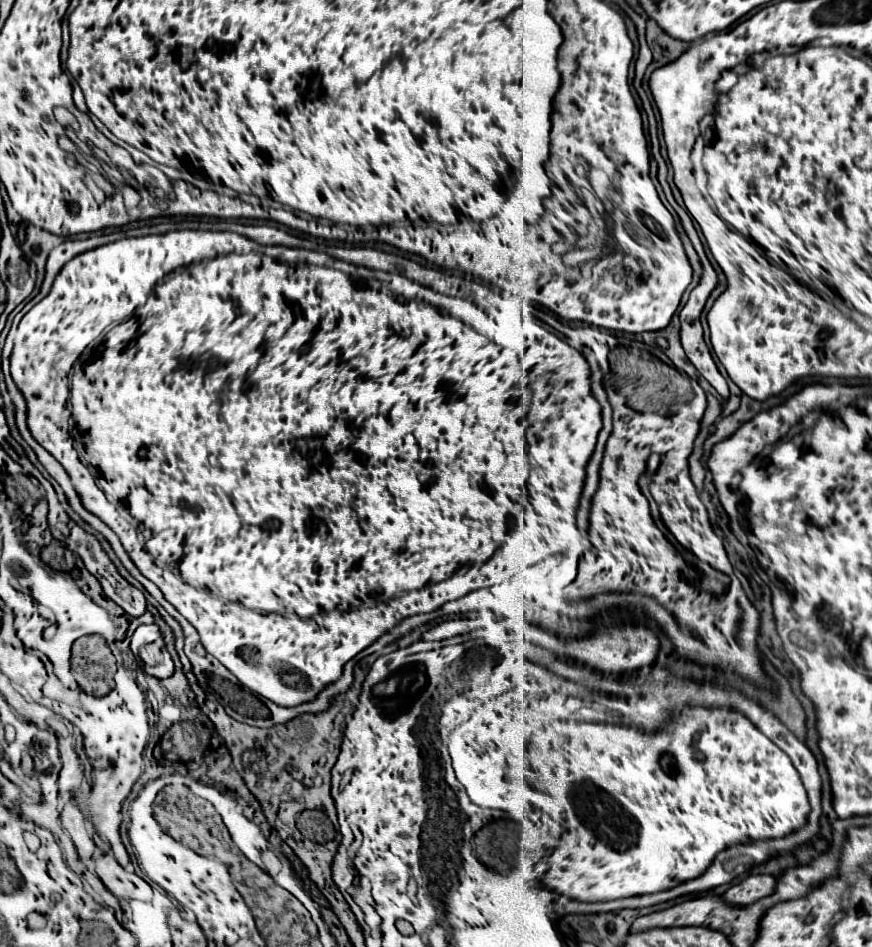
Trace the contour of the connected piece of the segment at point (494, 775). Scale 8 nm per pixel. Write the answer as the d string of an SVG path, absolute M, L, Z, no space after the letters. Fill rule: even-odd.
M492 704L492 710L490 710L490 706L484 706L470 722L466 722L458 730L454 730L454 734L450 736L450 756L452 756L452 762L454 762L456 778L464 784L470 800L478 806L492 808L492 810L502 810L502 812L508 812L510 816L516 810L516 806L520 806L522 840L532 840L534 856L538 856L538 862L548 864L548 868L544 870L540 882L548 890L552 890L556 894L562 894L570 900L608 902L608 900L620 900L620 898L628 898L628 896L644 896L644 894L664 892L664 890L670 890L678 884L684 884L688 880L694 880L694 878L702 876L708 870L708 866L714 862L718 852L722 852L730 846L784 838L792 832L802 830L808 824L808 816L810 816L808 794L806 794L806 788L800 780L800 774L792 766L790 758L770 738L766 738L746 716L742 716L736 710L684 708L680 712L680 716L676 716L660 734L650 734L650 736L642 734L638 730L632 730L632 728L620 728L620 726L612 726L612 724L588 724L588 722L562 722L562 724L556 724L556 726L548 728L548 732L544 736L532 738L532 744L530 744L530 750L528 750L532 772L526 774L528 784L526 784L526 800L524 802L522 802L522 798L516 798L516 794L508 790L506 776L508 776L508 772L510 774L520 772L518 762L528 762L524 752L526 752L526 744L528 744L532 734L526 730L520 736L514 736L514 740L506 742L506 744L500 744L500 740L496 742L496 736L500 736L500 704ZM696 754L702 754L704 758L698 760Z

